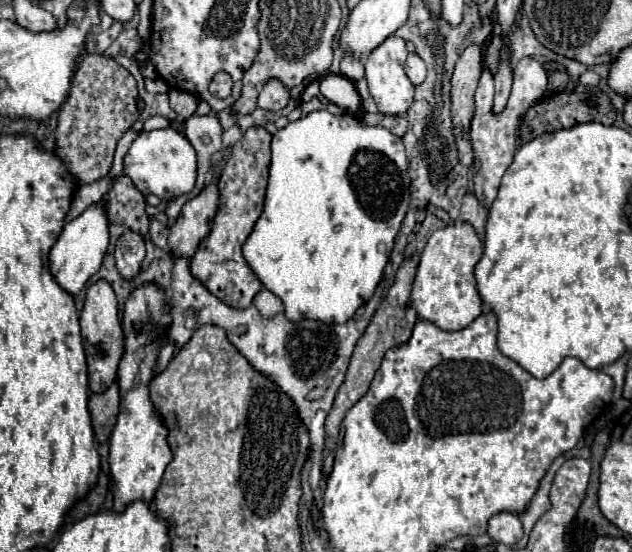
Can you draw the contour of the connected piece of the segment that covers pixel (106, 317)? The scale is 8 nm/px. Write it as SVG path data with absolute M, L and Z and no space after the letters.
M97 281L87 289L85 305L81 311L81 337L87 349L89 389L93 393L105 393L117 379L117 365L123 355L123 333L117 319L117 299L111 285L105 281Z

